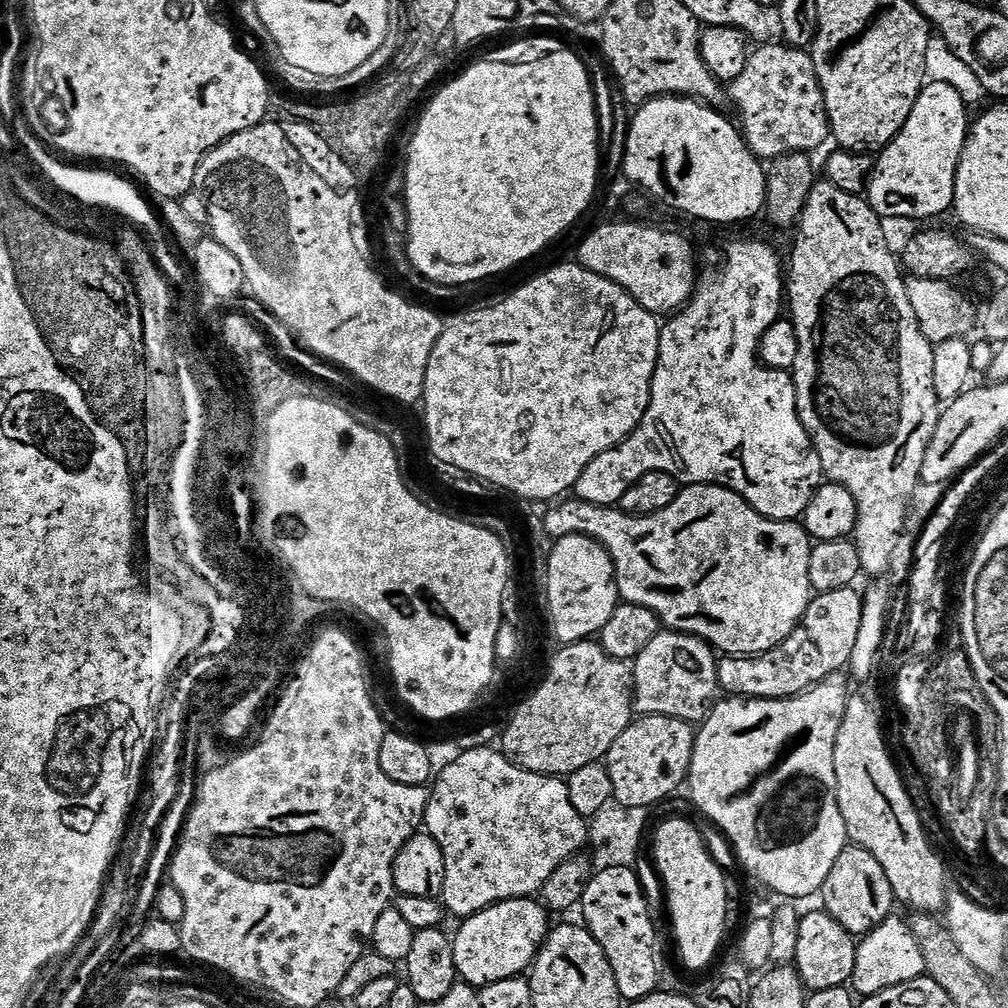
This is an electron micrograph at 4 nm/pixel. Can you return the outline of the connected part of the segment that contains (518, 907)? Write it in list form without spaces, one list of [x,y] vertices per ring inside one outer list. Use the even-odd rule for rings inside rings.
[[[536,898],[504,900],[467,917],[452,940],[457,977],[479,990],[499,980],[524,976],[548,937],[548,918],[548,908]]]

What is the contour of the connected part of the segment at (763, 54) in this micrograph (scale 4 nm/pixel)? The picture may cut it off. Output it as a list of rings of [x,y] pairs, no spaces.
[[[784,42],[768,44],[751,53],[742,74],[730,81],[730,104],[736,107],[740,115],[738,127],[748,143],[748,149],[761,161],[771,162],[791,152],[814,153],[824,143],[829,143],[828,111],[824,108],[822,86],[814,70],[811,55],[803,48],[789,47]]]

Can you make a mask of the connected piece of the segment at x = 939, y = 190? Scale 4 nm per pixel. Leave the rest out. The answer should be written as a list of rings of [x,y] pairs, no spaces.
[[[936,80],[933,82],[925,83],[924,88],[920,92],[920,97],[914,102],[914,106],[910,110],[910,118],[906,118],[906,122],[902,126],[902,130],[886,147],[883,152],[879,153],[875,157],[872,166],[872,177],[868,183],[868,191],[866,193],[866,199],[872,209],[880,215],[885,221],[891,222],[891,220],[928,220],[924,222],[932,222],[935,216],[940,216],[944,211],[949,211],[952,208],[954,202],[954,182],[956,181],[956,175],[958,174],[958,162],[960,161],[960,155],[964,149],[964,143],[968,137],[968,129],[970,127],[970,116],[968,120],[968,108],[964,105],[964,100],[960,97],[960,92],[952,84],[947,84],[944,80]]]

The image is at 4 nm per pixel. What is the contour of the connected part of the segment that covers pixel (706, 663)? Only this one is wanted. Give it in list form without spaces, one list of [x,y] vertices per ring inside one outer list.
[[[660,631],[650,646],[636,656],[631,669],[634,708],[640,716],[669,716],[700,722],[717,699],[716,692],[721,691],[720,666],[712,645],[684,632]]]

